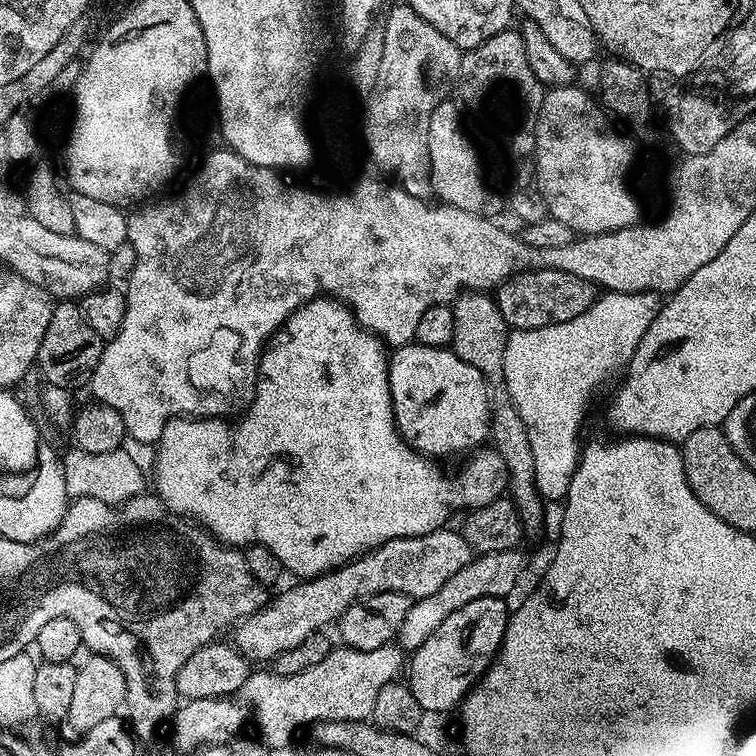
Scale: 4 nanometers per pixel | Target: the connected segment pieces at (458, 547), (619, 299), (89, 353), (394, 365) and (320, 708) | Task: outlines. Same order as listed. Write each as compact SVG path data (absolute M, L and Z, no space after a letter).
M445 526L430 534L422 534L414 538L394 538L364 553L357 560L343 564L341 568L335 568L333 572L324 572L320 576L301 579L293 588L288 588L277 596L275 593L264 607L235 625L231 633L233 636L230 636L231 643L242 655L248 657L249 661L271 662L278 654L282 654L282 650L290 650L291 647L298 646L298 642L310 638L310 634L327 629L329 627L327 624L335 625L340 616L346 614L350 606L354 606L354 602L387 592L406 594L412 601L426 598L426 594L434 594L434 590L438 590L447 579L458 574L458 570L462 570L462 566L466 566L474 558L472 547L464 541L463 535L459 531L451 532L450 529L451 527Z
M605 291L590 306L590 310L578 314L578 318L570 318L570 322L547 324L534 330L517 328L509 331L504 359L504 381L514 406L518 406L518 414L522 414L522 422L526 422L530 451L534 453L534 482L541 500L560 502L567 497L576 463L580 461L580 427L584 424L588 399L599 384L607 382L608 376L614 375L616 371L619 373L632 361L642 334L646 334L650 322L654 322L654 318L660 313L661 303L661 297L654 292Z
M60 302L52 309L50 326L46 326L46 334L42 338L40 352L36 356L38 372L48 379L47 383L54 388L76 390L79 384L87 385L92 379L92 371L98 366L98 358L102 354L105 340L94 334L94 326L86 322L76 302Z
M403 344L391 353L388 381L396 429L421 456L456 456L481 447L489 439L490 389L470 362L462 362L451 347Z
M395 643L378 650L354 650L347 646L333 647L322 662L302 670L302 674L280 676L277 672L253 671L239 689L243 703L256 716L260 743L270 750L284 748L299 728L307 729L318 722L367 721L374 710L374 698L382 686L393 683L405 671L406 656Z

